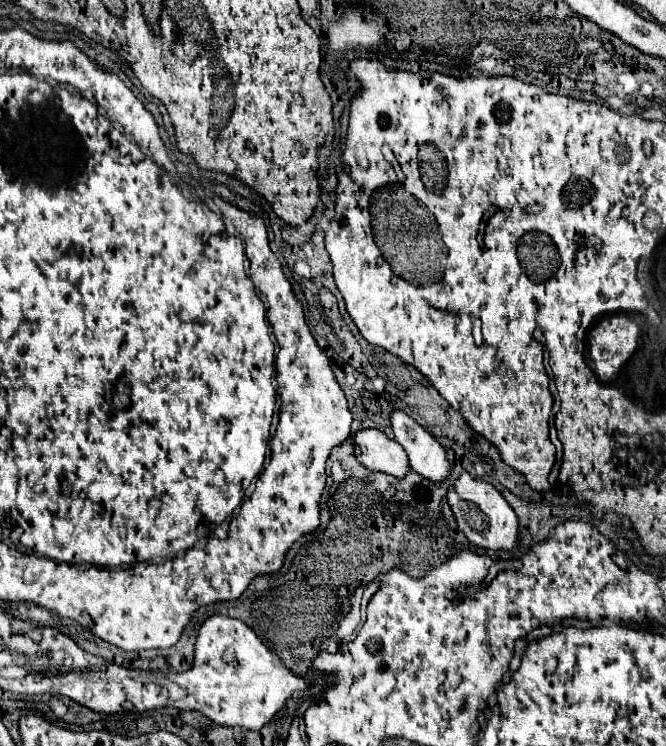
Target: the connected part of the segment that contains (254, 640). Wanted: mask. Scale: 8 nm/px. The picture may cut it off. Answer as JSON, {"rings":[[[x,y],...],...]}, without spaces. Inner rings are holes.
{"rings":[[[210,616],[204,620],[196,636],[190,670],[170,678],[178,678],[172,682],[186,692],[182,696],[182,710],[196,710],[216,724],[244,726],[246,730],[260,730],[284,706],[290,694],[308,686],[242,620],[228,616]]]}

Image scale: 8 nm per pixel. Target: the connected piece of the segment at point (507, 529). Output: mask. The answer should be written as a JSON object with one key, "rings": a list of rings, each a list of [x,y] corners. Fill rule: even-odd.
{"rings":[[[462,470],[460,478],[450,486],[450,508],[458,520],[458,528],[472,544],[490,550],[512,550],[516,546],[518,518],[504,496],[492,484],[478,480]]]}

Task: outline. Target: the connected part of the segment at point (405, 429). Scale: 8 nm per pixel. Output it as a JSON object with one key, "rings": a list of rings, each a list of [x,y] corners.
{"rings":[[[404,410],[390,412],[390,426],[396,442],[408,454],[410,466],[432,482],[442,482],[448,476],[448,458],[444,448],[434,436],[430,436],[418,422],[414,422]]]}

